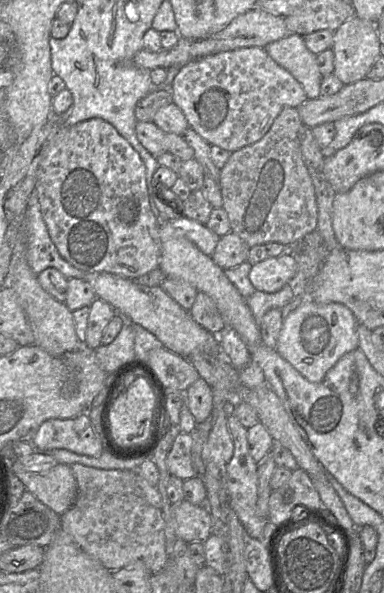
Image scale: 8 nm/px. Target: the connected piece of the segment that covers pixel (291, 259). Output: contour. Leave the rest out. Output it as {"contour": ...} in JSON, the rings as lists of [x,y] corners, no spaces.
{"contour":[[[286,251],[252,265],[249,280],[256,291],[274,293],[290,282],[297,272],[297,266],[293,252]]]}

